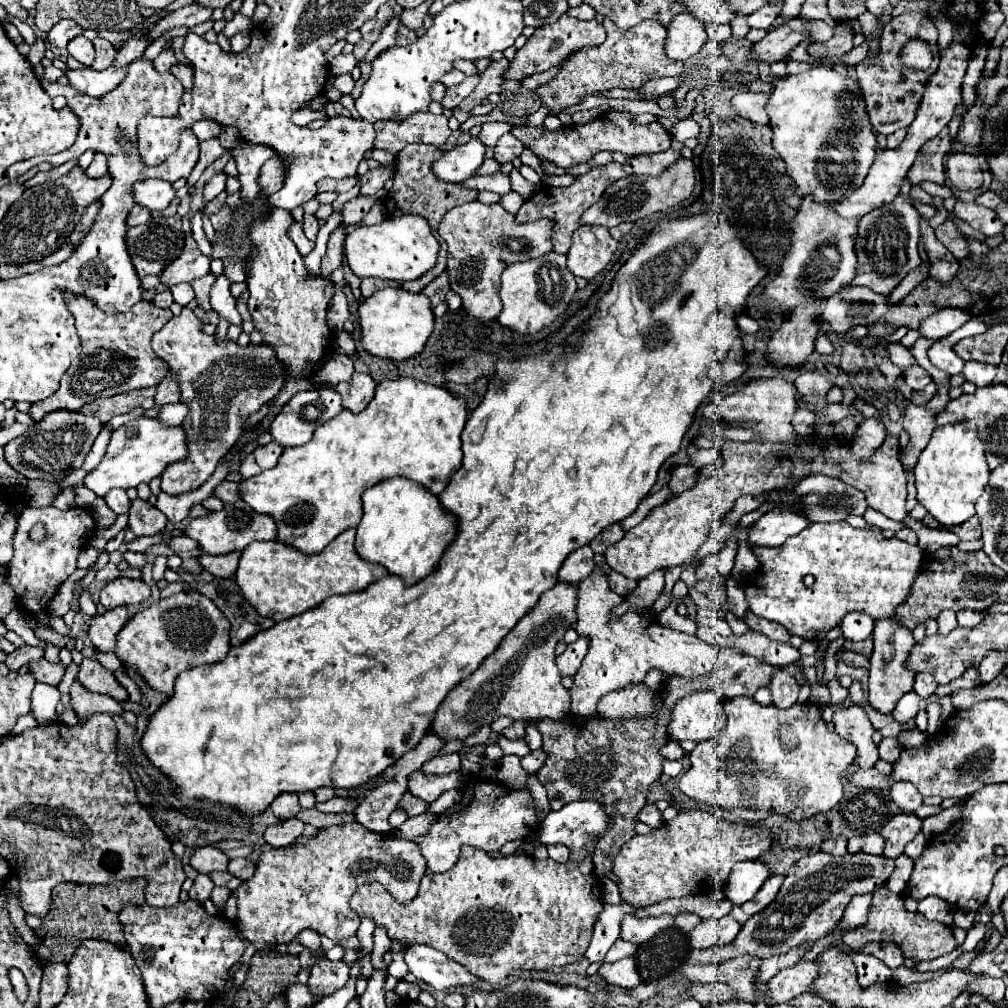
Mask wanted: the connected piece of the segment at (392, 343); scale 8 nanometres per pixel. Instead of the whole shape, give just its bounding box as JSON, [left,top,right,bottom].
[359,288,435,360]

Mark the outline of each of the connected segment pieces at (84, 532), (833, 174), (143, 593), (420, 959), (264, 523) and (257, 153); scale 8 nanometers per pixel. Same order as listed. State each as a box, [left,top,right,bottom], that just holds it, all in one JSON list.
[[7,506,96,616],[759,66,877,202],[101,578,151,610],[405,944,477,990],[185,500,277,554],[233,140,275,200]]

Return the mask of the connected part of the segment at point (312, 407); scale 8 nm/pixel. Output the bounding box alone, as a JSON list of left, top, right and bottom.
[269,388,343,448]

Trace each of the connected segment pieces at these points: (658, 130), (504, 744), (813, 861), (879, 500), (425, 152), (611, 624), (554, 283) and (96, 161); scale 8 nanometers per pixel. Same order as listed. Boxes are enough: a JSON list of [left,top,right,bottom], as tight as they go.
[[511,112,671,168],[497,736,529,756],[687,850,895,964],[605,378,907,580],[385,144,479,238],[571,566,719,716],[499,252,577,334],[85,154,109,178]]

